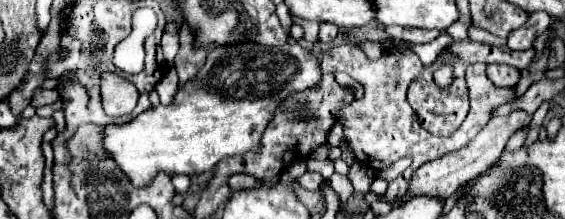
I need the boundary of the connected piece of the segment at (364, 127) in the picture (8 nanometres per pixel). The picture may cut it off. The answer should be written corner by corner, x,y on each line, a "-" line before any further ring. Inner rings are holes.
342,44
342,46
334,46
322,54
320,68
322,68
322,74
345,71
360,82
364,88
363,96
354,99
348,106
344,106
338,112
334,123
334,125
338,123
343,125
346,144
354,152
356,160
362,166
366,166
374,172
380,172
382,168
388,168
390,164
394,164
396,160
400,160
404,156
412,158
412,166
406,172
402,172
386,192
388,200
396,200
396,198
404,196
404,192
408,190
408,180
412,180
412,172
416,172
416,168
420,168
420,164
426,164
428,160
436,160
438,156
446,156
448,152
466,148
470,144
470,140
484,128
484,124
488,124
490,110
494,106
514,102
514,100
518,100
518,96
510,88
494,86
488,80
486,64
470,64
466,68
466,84
468,84
468,92
470,92
470,112
468,112
464,124
460,126
460,130
456,130
448,138
432,136
428,130
424,130
420,126
416,112
412,112
412,108
406,100
406,90
408,90
410,82
418,77
424,69
424,65
413,52
391,49
383,53
379,59
371,61
366,58
366,54
358,46
-
345,116
352,116
346,120
348,122
346,128

